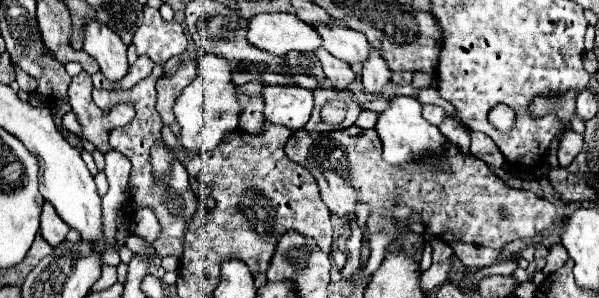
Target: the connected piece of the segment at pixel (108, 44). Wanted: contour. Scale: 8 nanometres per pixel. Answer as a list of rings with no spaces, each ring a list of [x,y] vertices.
[[[91,20],[83,24],[83,50],[99,62],[101,72],[111,82],[121,80],[129,72],[127,46],[103,22]]]

